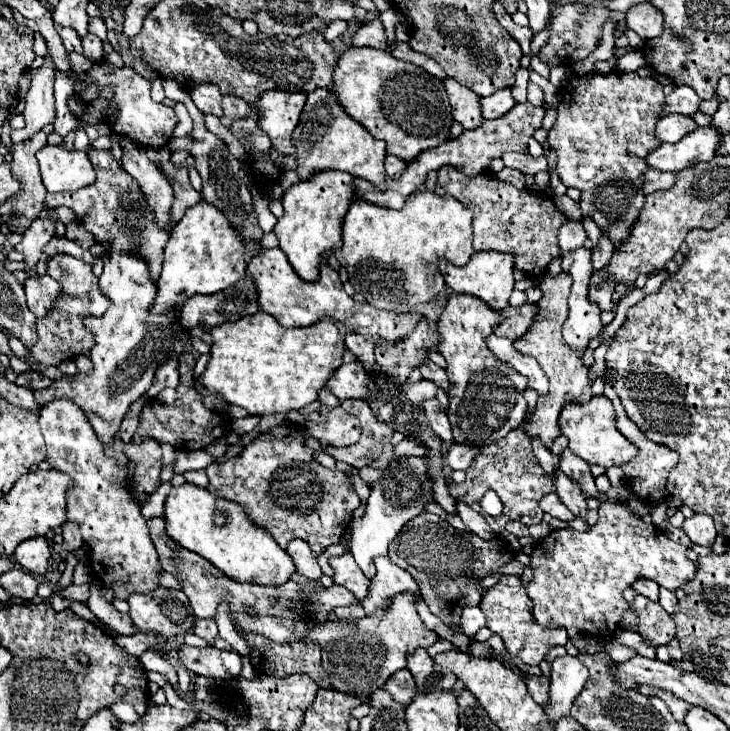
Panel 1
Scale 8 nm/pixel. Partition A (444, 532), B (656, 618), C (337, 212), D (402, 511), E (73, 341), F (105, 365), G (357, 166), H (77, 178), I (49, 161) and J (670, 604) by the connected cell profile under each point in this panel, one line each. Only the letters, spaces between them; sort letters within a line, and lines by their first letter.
A
B
C
D
E
F
G
H I
J

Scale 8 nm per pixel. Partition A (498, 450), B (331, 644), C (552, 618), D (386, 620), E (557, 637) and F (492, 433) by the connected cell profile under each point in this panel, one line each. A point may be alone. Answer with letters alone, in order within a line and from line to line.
A
B D
C
E
F

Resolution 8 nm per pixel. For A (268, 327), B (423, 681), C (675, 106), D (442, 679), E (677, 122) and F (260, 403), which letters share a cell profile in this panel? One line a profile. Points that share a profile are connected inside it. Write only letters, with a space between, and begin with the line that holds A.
A F
B D
C
E

